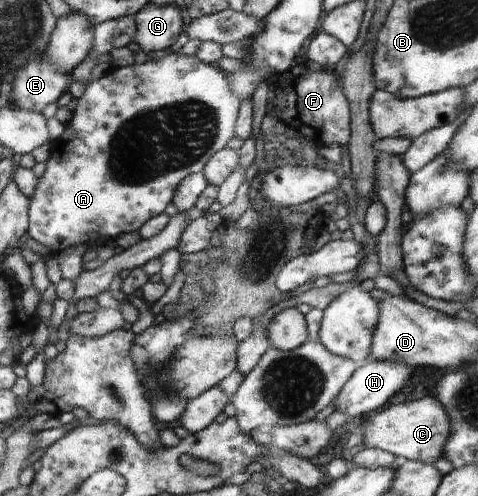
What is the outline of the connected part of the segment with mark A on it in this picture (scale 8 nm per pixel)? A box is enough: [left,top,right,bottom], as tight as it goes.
[27,52,239,255]

